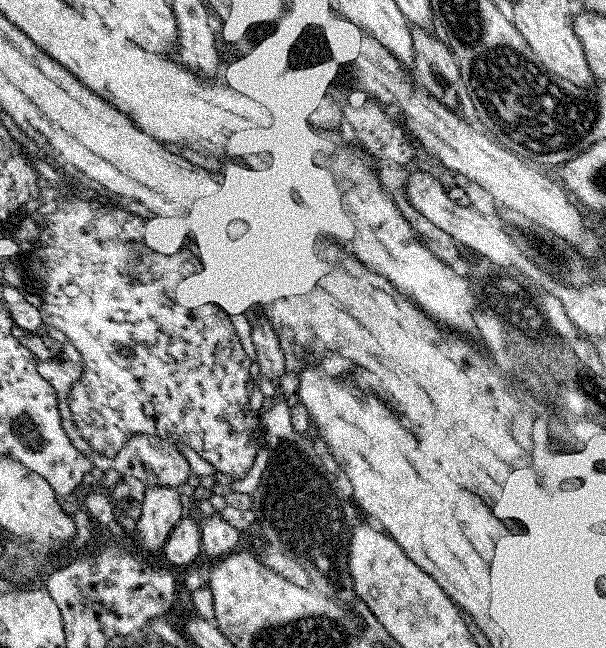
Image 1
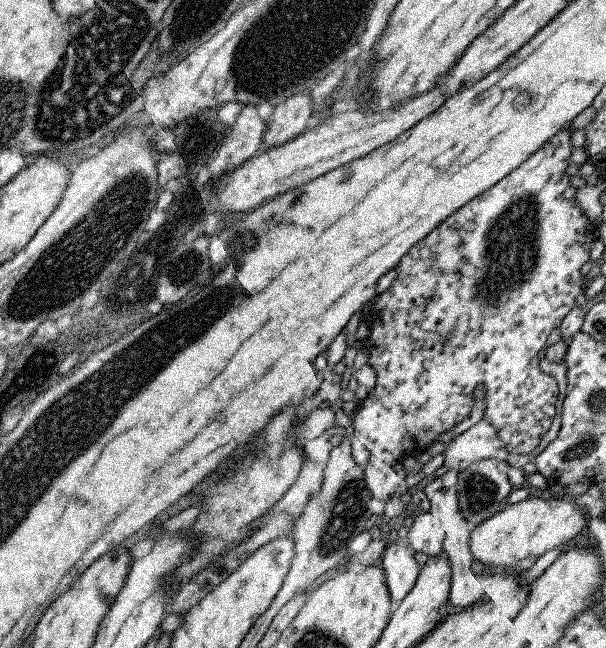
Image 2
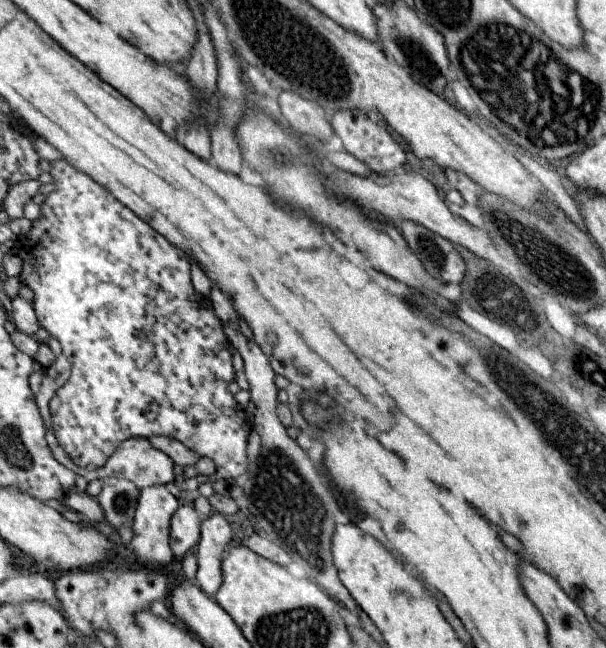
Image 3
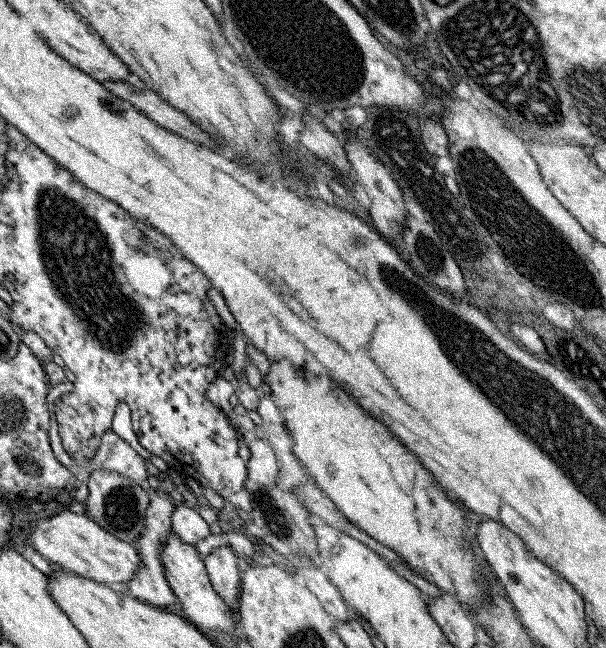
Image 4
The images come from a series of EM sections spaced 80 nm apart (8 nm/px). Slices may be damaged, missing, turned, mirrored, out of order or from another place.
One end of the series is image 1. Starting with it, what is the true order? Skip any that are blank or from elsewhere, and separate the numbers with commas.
1, 3, 2, 4

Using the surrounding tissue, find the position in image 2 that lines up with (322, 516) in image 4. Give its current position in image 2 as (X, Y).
(290, 528)

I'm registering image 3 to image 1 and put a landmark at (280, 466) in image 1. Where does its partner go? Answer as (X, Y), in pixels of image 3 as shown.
(272, 461)

